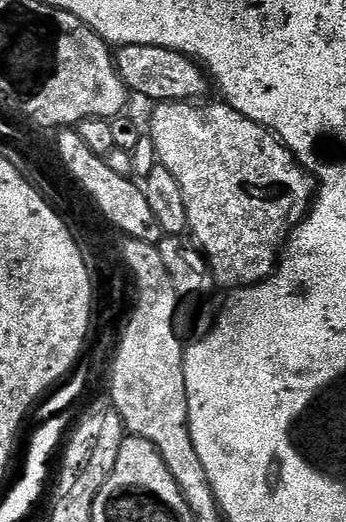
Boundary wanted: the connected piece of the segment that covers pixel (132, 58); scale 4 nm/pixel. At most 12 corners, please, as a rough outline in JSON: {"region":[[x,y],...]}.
{"region":[[156,46],[114,55],[119,78],[151,104],[194,103],[209,79],[191,59]]}

